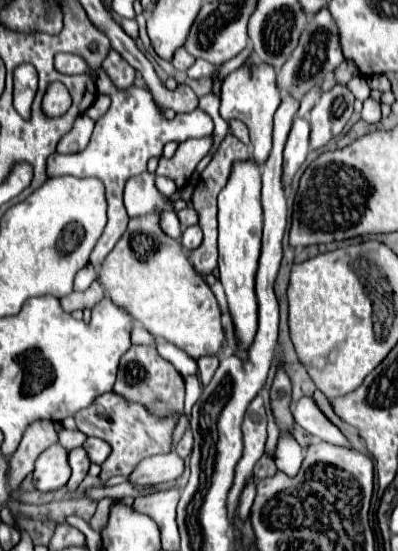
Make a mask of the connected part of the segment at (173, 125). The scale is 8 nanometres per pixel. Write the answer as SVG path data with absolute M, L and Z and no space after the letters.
M96 68L94 82L96 82L96 88L98 88L100 94L110 96L112 104L110 104L108 112L102 118L96 120L94 134L90 138L88 148L80 154L70 154L70 158L64 158L64 166L68 164L68 174L74 174L76 178L96 176L106 186L108 224L106 224L104 234L100 236L100 240L98 240L98 244L96 244L96 248L90 256L90 264L94 268L100 268L102 260L114 248L114 244L120 240L120 236L124 234L126 224L128 224L128 214L126 214L124 202L122 202L122 192L124 192L126 180L146 172L148 158L162 156L162 148L164 148L166 142L172 142L172 140L184 142L188 138L210 136L214 132L214 122L200 108L196 108L194 112L188 112L188 114L176 114L174 120L166 120L162 116L162 112L158 112L158 108L156 108L148 90L136 88L136 86L130 86L128 90L118 90L118 88L114 88L112 80L108 80L108 76L102 68Z

